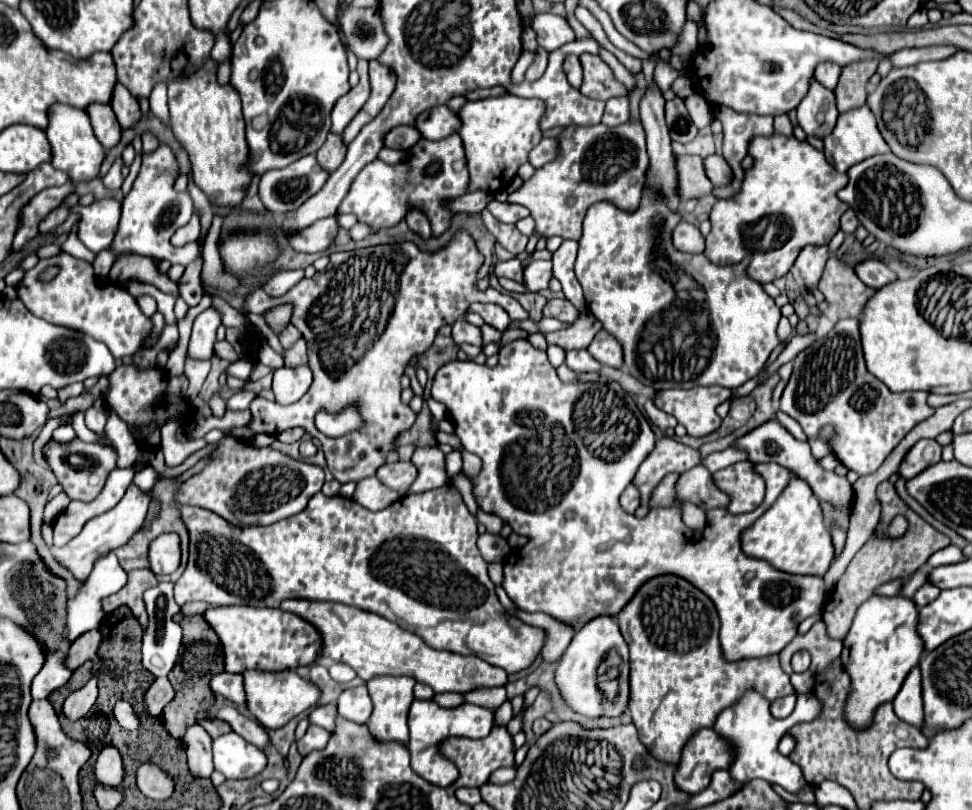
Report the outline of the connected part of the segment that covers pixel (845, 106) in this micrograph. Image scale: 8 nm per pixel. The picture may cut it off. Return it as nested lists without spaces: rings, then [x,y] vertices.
[[[878,59],[852,61],[850,65],[842,67],[838,85],[834,89],[836,105],[840,113],[862,107],[866,103],[866,83],[874,75],[876,67],[878,67]]]

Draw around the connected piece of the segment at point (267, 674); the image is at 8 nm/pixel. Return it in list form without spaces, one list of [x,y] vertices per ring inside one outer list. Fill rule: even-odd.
[[[250,669],[250,671],[244,671],[242,677],[244,677],[244,691],[246,691],[246,709],[258,719],[262,727],[268,727],[268,729],[280,729],[292,717],[314,707],[320,697],[320,689],[292,669],[290,671]]]

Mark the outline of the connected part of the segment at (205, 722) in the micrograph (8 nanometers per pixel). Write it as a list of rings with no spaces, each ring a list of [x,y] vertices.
[[[198,713],[198,715],[196,715],[196,723],[198,723],[198,725],[202,725],[202,727],[206,729],[206,733],[210,733],[210,737],[212,737],[212,739],[232,731],[228,723],[218,721],[218,719],[216,719],[214,715],[210,715],[210,713]]]

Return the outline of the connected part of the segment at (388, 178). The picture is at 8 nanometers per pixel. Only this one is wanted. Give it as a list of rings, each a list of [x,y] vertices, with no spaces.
[[[450,135],[438,141],[420,139],[418,145],[410,149],[404,163],[388,165],[376,159],[366,165],[352,181],[348,195],[338,207],[338,213],[356,215],[358,221],[366,223],[372,233],[378,233],[380,229],[396,227],[406,217],[408,209],[418,209],[428,217],[432,235],[440,237],[450,229],[454,217],[454,211],[446,207],[446,203],[468,193],[466,185],[470,185],[470,181],[462,139],[458,135]]]

